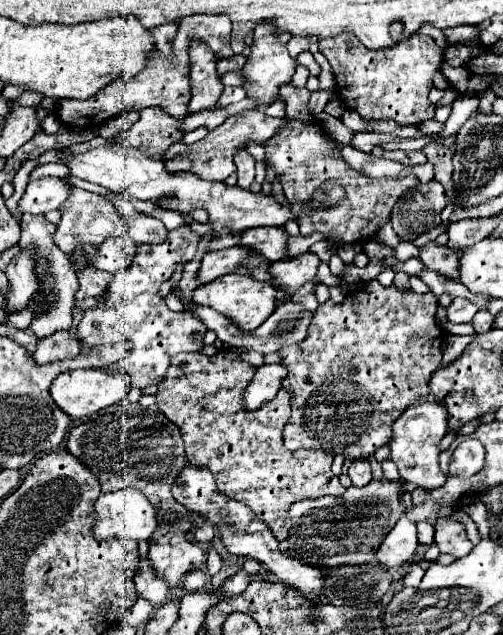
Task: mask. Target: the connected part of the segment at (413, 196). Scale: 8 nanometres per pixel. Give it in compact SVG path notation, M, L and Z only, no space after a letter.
M431 180L427 184L417 184L405 190L397 200L391 212L393 230L401 240L411 242L441 222L439 214L445 206L447 198L441 182Z

